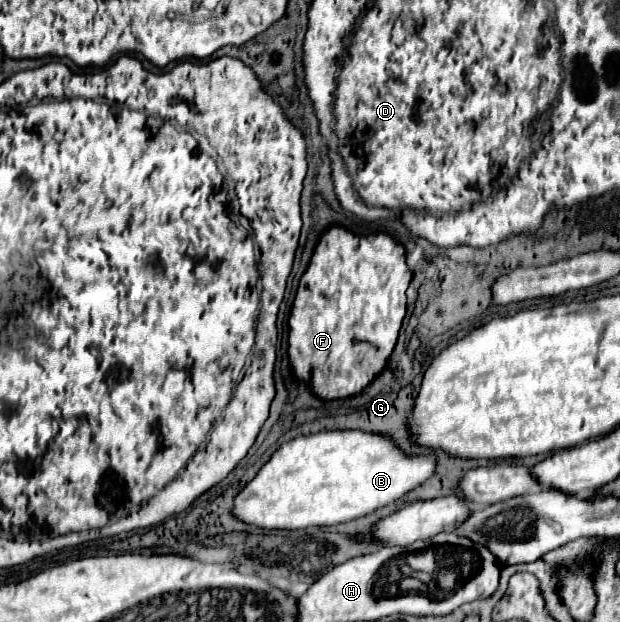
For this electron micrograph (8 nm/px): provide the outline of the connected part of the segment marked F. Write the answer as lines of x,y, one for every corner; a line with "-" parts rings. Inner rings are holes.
328,226
314,248
308,270
300,278
300,286
290,310
290,364
298,380
310,384
312,392
322,400
346,398
364,390
388,364
396,346
396,338
406,314
406,288
412,270
406,264
406,250
388,234
356,236
342,226

